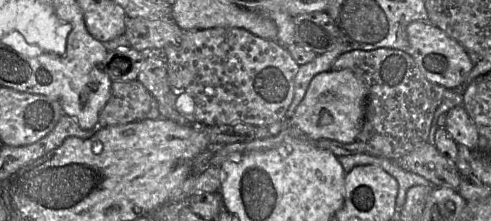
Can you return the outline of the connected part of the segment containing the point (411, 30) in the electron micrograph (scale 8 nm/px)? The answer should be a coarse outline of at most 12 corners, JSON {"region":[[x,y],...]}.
{"region":[[429,21],[406,28],[408,54],[428,81],[463,87],[473,64]]}

